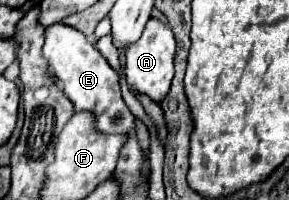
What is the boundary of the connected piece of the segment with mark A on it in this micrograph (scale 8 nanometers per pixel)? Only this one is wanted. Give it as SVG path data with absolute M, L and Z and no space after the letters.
M152 17L146 23L146 29L142 37L132 43L126 51L126 81L130 89L136 89L144 95L148 95L154 101L162 101L162 97L170 89L170 81L174 77L174 53L176 53L176 39L172 29L162 23L160 19Z

